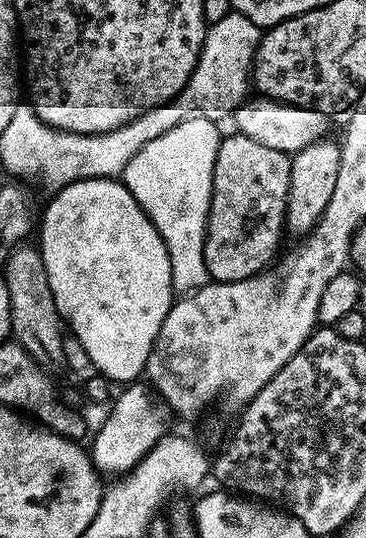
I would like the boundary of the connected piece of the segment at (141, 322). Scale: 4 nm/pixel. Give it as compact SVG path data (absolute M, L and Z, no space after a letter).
M85 179L84 181L76 181L72 185L65 187L64 190L57 192L51 199L54 200L47 205L46 212L43 215L41 212L40 215L40 225L42 221L40 250L44 261L44 269L48 273L48 285L52 285L52 297L56 301L56 309L60 313L63 324L68 328L69 334L74 335L76 341L80 341L80 345L84 345L88 357L92 357L92 365L95 372L107 380L129 385L145 372L148 353L152 353L152 345L160 333L160 325L164 325L164 317L168 317L170 307L176 301L168 249L164 245L156 225L152 225L152 221L144 213L144 209L140 209L136 197L132 197L132 193L127 189L125 183L118 179Z

